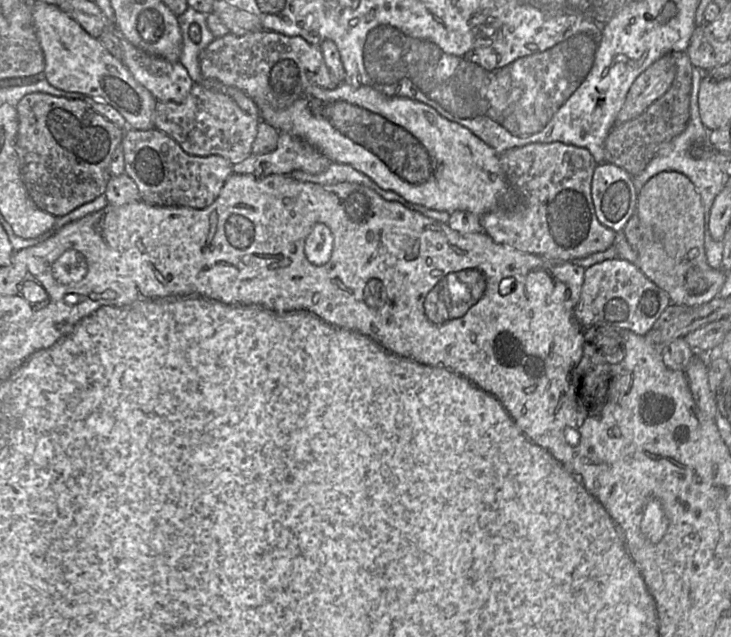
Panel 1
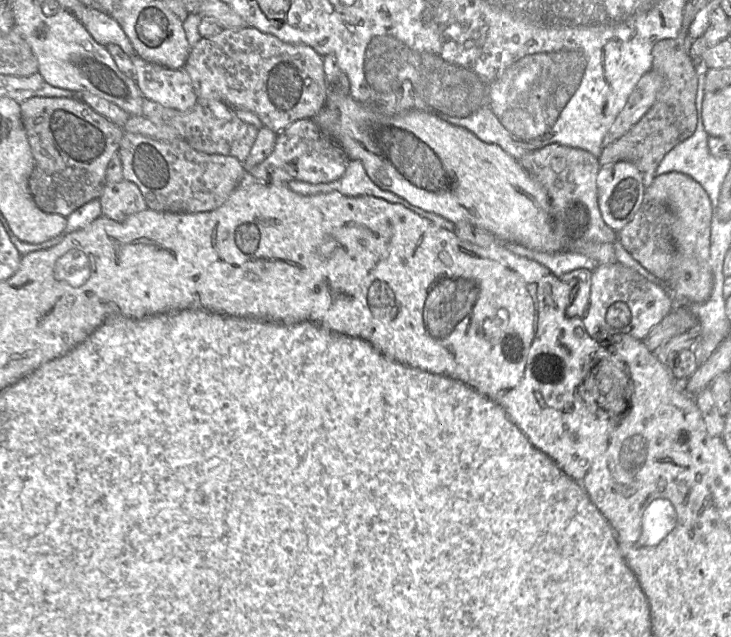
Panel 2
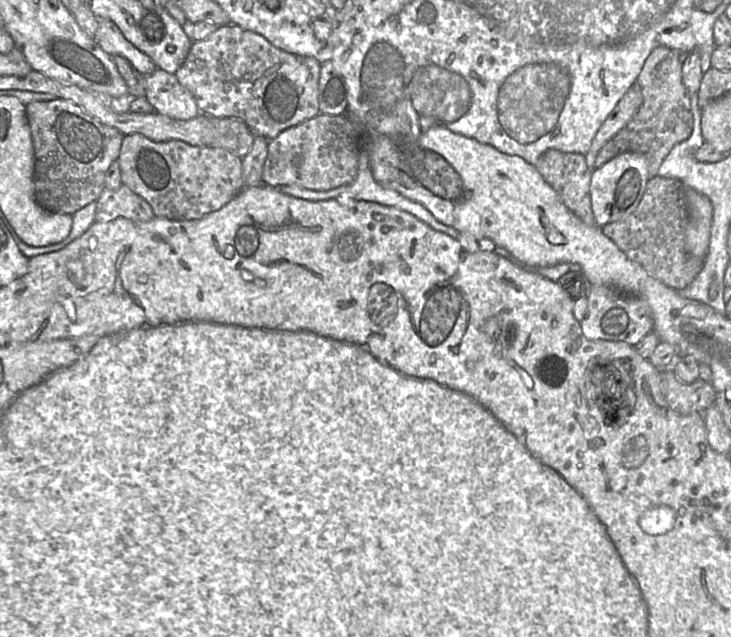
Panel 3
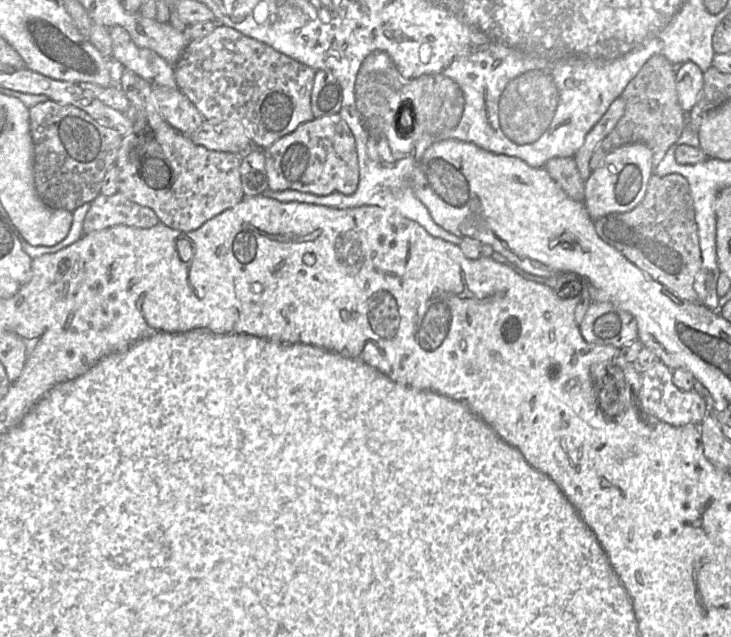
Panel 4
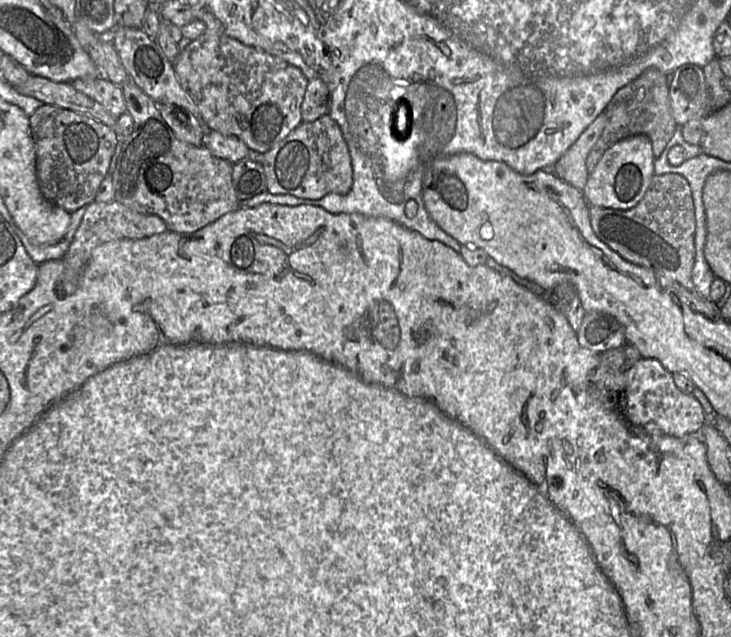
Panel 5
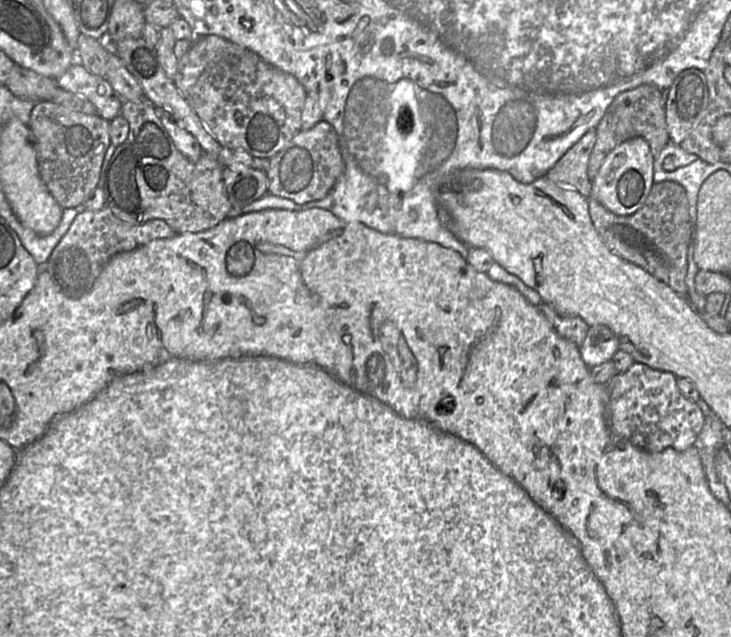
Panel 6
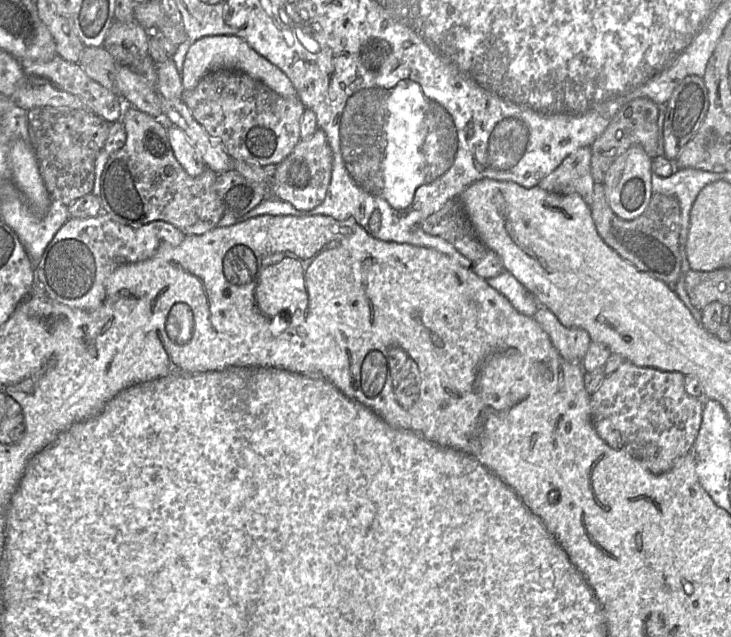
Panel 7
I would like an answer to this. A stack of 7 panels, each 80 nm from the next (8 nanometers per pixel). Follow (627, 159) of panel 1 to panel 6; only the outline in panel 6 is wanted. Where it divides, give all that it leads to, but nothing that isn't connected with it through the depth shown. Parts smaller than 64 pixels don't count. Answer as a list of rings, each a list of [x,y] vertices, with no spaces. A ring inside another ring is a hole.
[[[641,85],[616,96],[596,127],[596,142],[591,152],[587,174],[591,182],[596,178],[606,156],[621,143],[642,137],[651,149],[654,159],[670,141],[666,123],[666,92],[651,85]]]

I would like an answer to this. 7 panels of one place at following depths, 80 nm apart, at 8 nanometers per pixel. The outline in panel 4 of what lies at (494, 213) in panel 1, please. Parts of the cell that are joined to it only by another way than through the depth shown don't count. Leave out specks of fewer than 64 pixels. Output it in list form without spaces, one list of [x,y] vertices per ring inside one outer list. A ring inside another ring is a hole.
[[[573,157],[552,158],[547,161],[544,169],[571,199],[584,202],[585,181]]]

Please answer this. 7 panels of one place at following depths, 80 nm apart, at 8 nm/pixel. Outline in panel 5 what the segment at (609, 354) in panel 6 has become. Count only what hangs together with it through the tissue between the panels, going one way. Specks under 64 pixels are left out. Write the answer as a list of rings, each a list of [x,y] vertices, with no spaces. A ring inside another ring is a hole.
[[[596,311],[585,313],[577,338],[580,346],[597,354],[626,344],[624,327],[620,322],[610,314]]]

